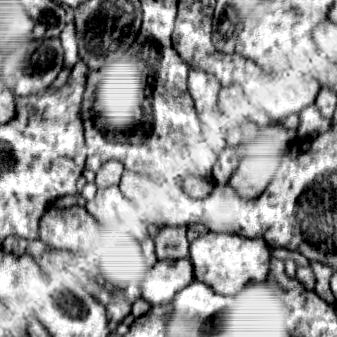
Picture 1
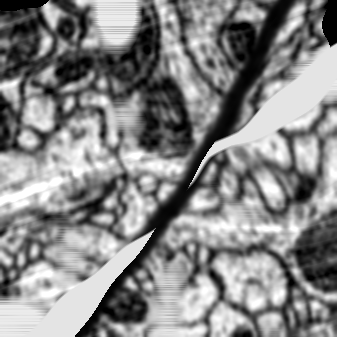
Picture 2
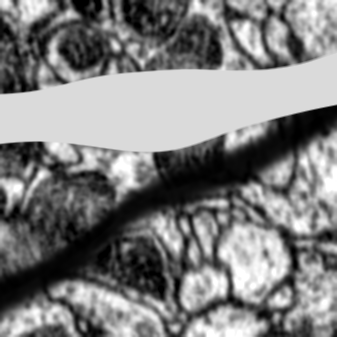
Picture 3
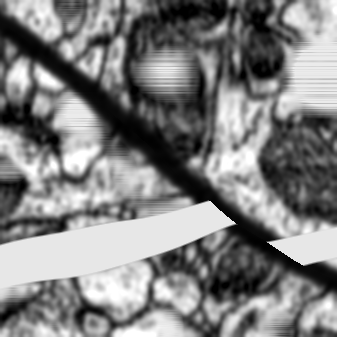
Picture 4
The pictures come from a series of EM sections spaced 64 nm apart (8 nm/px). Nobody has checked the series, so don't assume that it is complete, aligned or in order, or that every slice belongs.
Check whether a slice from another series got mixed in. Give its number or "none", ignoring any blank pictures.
none

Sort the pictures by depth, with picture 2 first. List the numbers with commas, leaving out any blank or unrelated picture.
2, 1, 4, 3

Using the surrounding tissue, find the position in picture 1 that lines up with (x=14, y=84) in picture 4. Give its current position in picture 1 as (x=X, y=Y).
(x=325, y=106)

